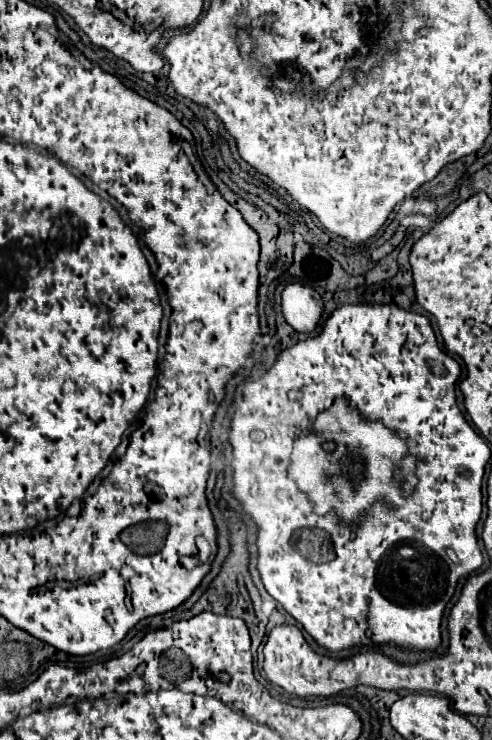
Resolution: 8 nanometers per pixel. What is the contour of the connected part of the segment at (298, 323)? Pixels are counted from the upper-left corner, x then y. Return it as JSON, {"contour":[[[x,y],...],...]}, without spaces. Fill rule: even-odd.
{"contour":[[[292,282],[282,290],[282,314],[296,332],[310,332],[316,328],[322,314],[322,298],[306,284]]]}

